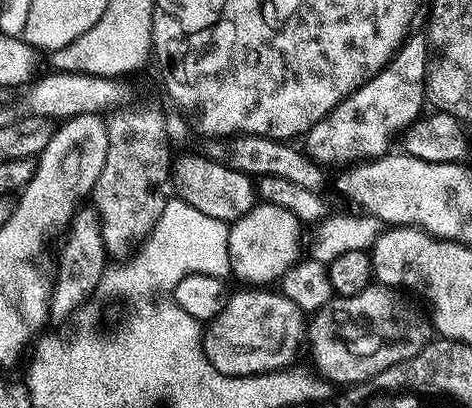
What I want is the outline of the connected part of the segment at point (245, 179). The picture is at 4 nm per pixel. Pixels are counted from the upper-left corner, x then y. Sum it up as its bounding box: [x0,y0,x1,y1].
[172,156,256,222]

